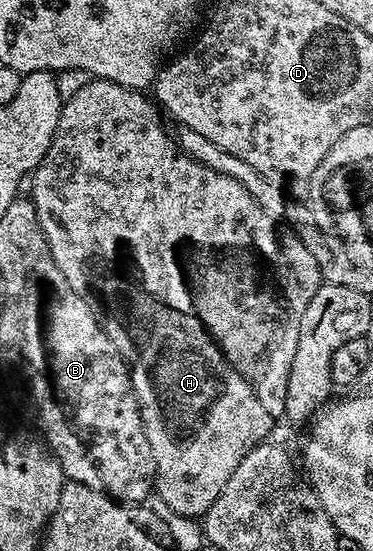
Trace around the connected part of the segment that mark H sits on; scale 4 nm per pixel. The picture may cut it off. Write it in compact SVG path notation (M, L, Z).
M93 79L65 100L60 106L54 139L31 174L33 189L30 200L36 209L42 235L46 235L50 255L54 263L58 263L58 271L62 271L66 283L74 287L77 295L88 302L100 328L128 364L128 372L132 374L132 390L136 392L140 404L144 434L154 455L154 489L157 494L160 492L159 500L178 515L200 519L212 506L214 499L222 495L222 487L226 487L230 475L234 474L234 469L248 450L263 442L269 436L267 433L282 421L286 407L286 383L290 379L294 351L298 351L298 327L302 327L302 315L306 315L306 307L310 307L310 299L314 299L320 289L322 278L318 263L314 263L314 255L306 251L295 233L287 227L281 227L277 218L262 211L262 207L254 203L250 191L246 191L238 179L210 171L210 167L198 163L180 150L175 136L170 129L168 133L164 126L165 118L157 102L151 96L144 96L148 95L139 89L127 89L113 81Z

